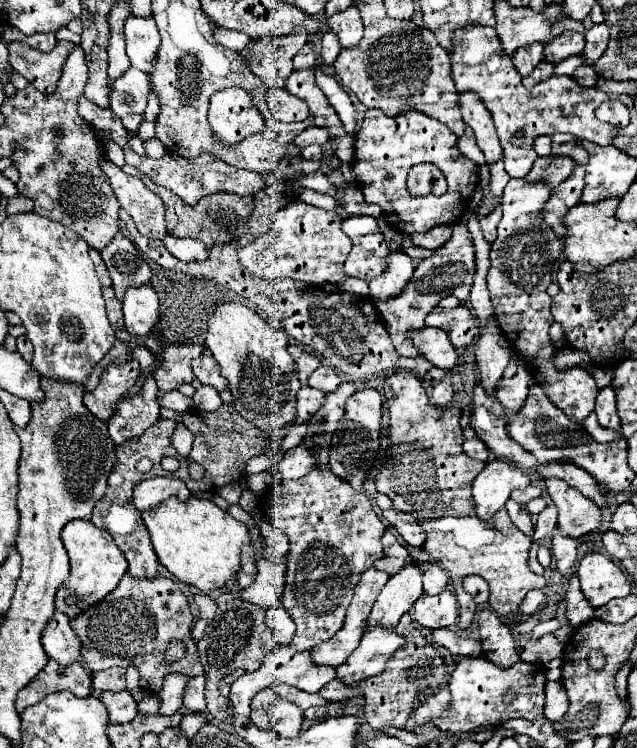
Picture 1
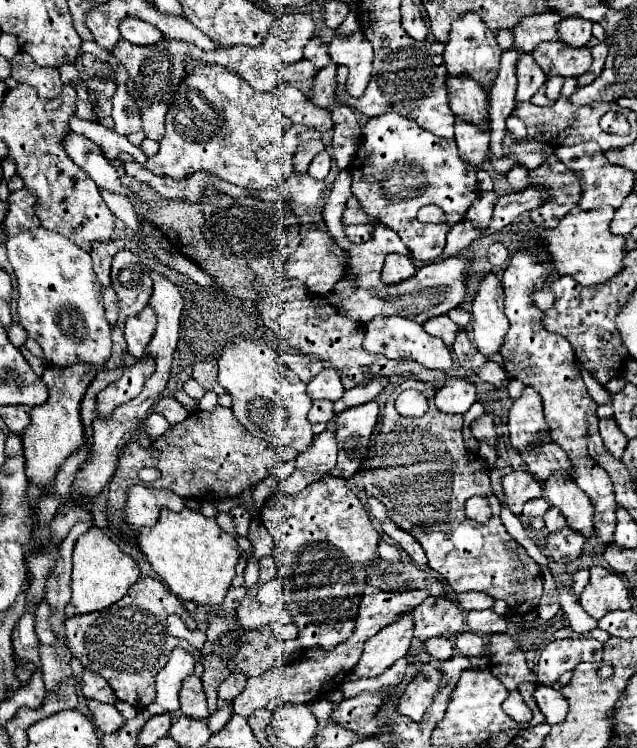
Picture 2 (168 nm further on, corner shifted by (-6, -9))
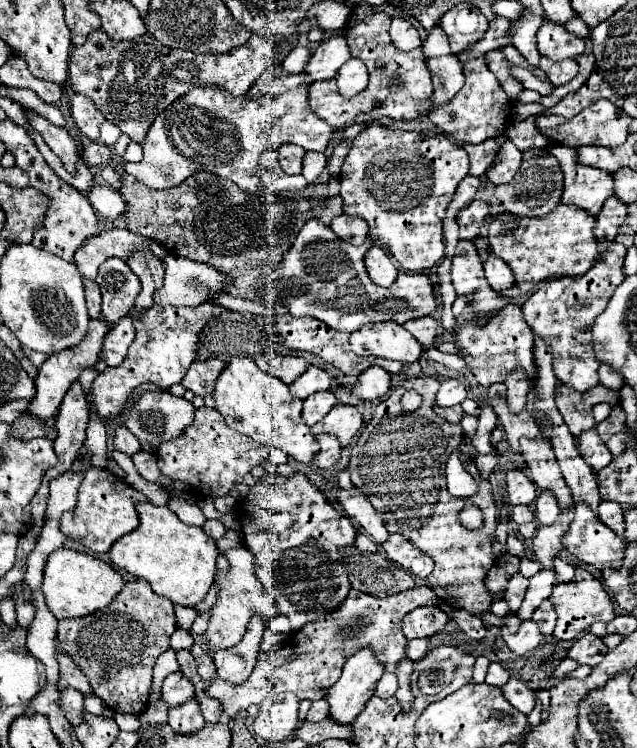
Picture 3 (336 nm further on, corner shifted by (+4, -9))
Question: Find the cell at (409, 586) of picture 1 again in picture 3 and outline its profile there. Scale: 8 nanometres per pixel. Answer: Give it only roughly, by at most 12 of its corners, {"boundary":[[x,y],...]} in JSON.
{"boundary":[[358,648],[326,698],[330,718],[354,722],[374,694],[384,664]]}

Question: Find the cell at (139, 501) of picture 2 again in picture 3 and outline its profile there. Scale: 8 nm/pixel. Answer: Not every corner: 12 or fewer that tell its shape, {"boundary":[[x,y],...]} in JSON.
{"boundary":[[90,468],[60,530],[100,554],[138,528],[148,498]]}

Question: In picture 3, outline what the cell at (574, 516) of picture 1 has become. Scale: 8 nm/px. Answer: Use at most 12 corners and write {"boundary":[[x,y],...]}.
{"boundary":[[522,438],[524,462],[540,490],[550,490],[560,510],[574,498],[560,474],[552,446]]}

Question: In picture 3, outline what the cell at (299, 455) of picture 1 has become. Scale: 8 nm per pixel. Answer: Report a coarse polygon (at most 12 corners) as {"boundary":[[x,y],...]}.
{"boundary":[[330,434],[316,436],[320,450],[312,464],[332,468],[340,458],[338,440]]}

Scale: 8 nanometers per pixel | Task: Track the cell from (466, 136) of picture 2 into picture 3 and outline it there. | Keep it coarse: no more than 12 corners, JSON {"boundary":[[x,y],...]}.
{"boundary":[[486,58],[434,122],[456,144],[480,144],[508,124],[512,104]]}

